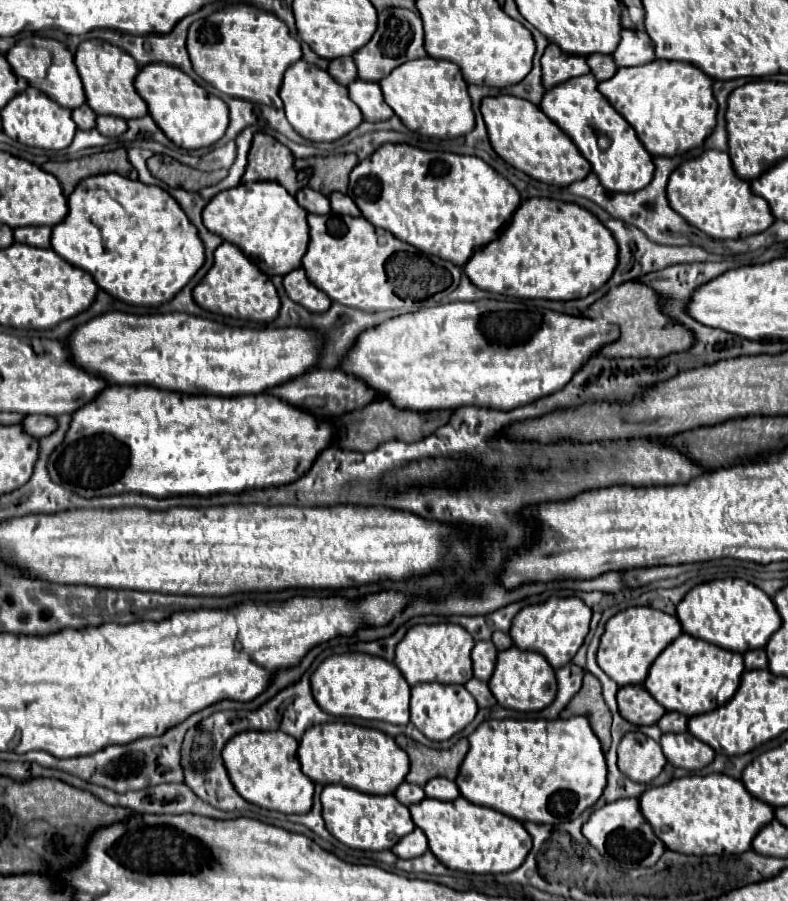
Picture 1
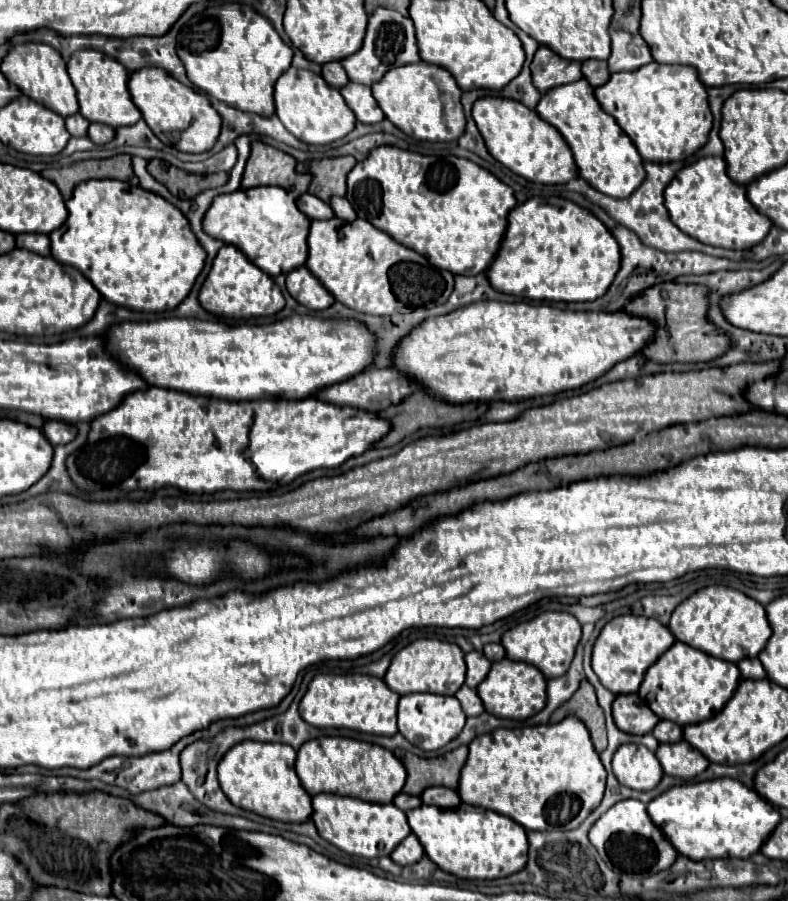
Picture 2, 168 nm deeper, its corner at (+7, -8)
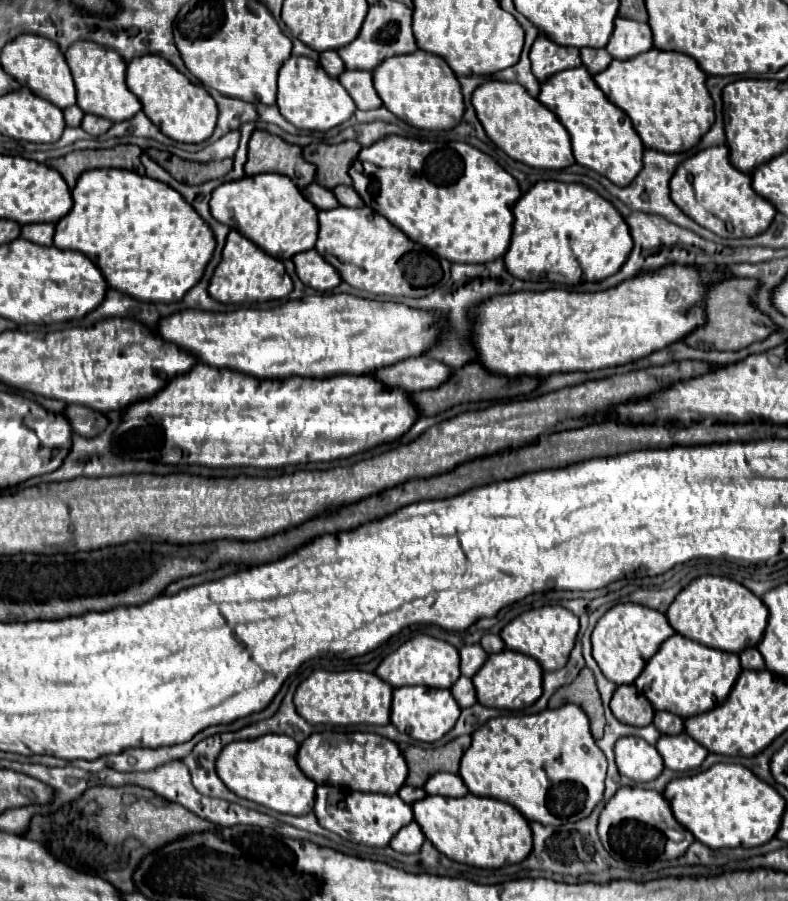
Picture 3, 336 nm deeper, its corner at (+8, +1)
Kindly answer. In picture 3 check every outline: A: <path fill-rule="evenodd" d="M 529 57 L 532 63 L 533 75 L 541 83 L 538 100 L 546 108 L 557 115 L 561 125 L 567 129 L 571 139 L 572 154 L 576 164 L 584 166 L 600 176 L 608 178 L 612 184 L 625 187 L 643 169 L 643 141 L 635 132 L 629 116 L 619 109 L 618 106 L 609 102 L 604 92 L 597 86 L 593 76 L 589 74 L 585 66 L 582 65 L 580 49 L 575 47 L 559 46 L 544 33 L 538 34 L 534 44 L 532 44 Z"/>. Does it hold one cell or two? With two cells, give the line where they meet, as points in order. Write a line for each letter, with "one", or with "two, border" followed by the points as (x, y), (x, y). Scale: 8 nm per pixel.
A: two, border (582, 65), (553, 73), (541, 84)

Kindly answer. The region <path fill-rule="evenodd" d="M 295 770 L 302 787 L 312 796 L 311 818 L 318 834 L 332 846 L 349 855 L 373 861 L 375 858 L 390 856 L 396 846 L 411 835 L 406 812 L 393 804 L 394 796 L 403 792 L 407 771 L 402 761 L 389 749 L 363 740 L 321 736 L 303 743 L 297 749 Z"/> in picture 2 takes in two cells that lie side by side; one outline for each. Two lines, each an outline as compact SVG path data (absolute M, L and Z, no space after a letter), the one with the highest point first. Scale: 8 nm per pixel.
M321 736L311 739L297 749L295 770L301 781L302 787L310 796L319 795L319 793L332 793L347 797L361 799L371 803L390 804L393 803L394 796L403 792L406 784L407 771L401 760L399 760L392 751L367 741L341 736Z
M323 792L312 796L312 806L311 818L322 839L349 855L369 861L390 856L396 846L411 835L406 812L395 807L393 803L371 803L354 797Z

